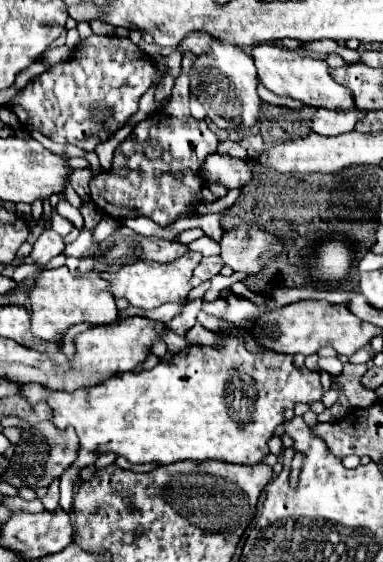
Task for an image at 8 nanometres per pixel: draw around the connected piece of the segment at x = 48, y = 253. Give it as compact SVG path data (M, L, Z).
M46 228L42 234L40 234L40 238L36 240L36 244L34 244L34 248L32 248L32 252L30 252L30 258L34 258L38 264L46 264L46 262L50 262L54 256L58 256L58 254L62 254L62 250L64 250L64 238L60 236L60 234L56 234L52 228Z

